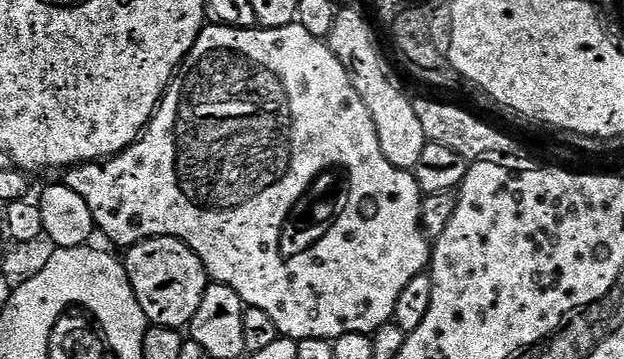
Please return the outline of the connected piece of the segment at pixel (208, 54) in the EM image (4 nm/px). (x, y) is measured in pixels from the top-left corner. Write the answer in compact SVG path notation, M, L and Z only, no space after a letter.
M293 22L281 28L262 28L259 26L254 28L231 28L225 24L213 23L201 28L194 46L188 52L188 57L184 59L172 83L168 85L168 90L165 92L163 100L160 101L160 107L156 109L156 113L153 114L147 128L140 133L140 139L133 142L125 152L119 152L118 155L110 156L107 160L90 164L78 164L75 168L67 169L63 173L62 183L70 186L70 190L74 190L74 194L79 194L86 202L86 206L90 206L90 214L94 214L94 222L99 235L104 235L110 243L121 244L121 249L127 250L133 244L150 238L158 238L159 236L178 238L204 263L204 271L208 273L215 283L230 286L230 290L234 290L234 294L238 294L238 298L242 298L242 302L247 307L257 308L258 310L263 310L265 314L270 314L270 318L274 318L274 326L278 326L281 337L297 342L306 338L322 338L323 340L334 342L342 334L371 334L376 332L382 325L392 320L394 306L398 306L398 297L401 296L402 290L406 290L406 286L414 278L425 275L432 263L430 237L424 231L424 225L420 222L422 193L415 175L403 168L395 168L386 158L386 154L382 154L382 146L378 142L378 130L374 126L374 118L370 114L370 110L366 110L366 102L362 102L358 90L354 90L350 74L342 66L342 62L338 62L338 58L329 50L327 43L314 38L314 34L310 34L310 30L306 30L299 22Z

